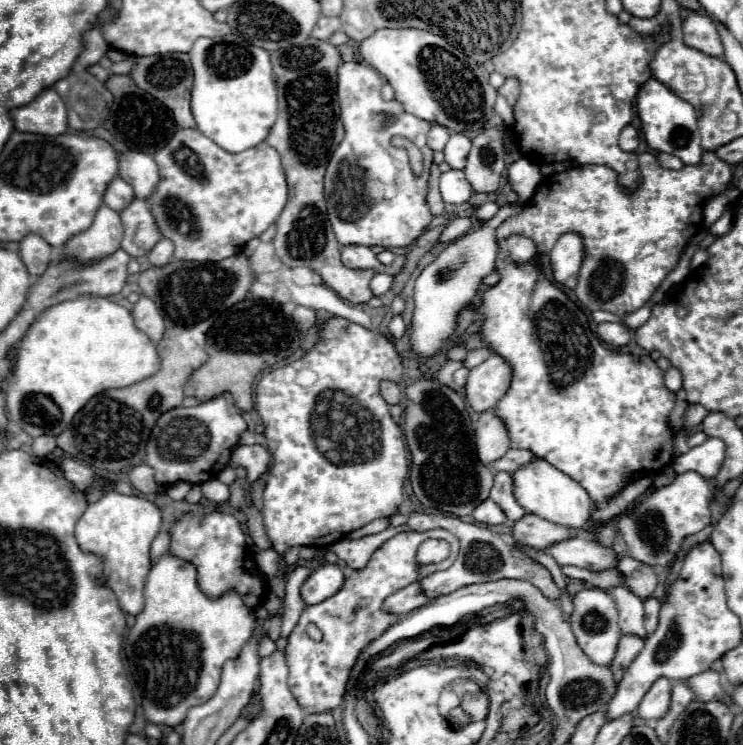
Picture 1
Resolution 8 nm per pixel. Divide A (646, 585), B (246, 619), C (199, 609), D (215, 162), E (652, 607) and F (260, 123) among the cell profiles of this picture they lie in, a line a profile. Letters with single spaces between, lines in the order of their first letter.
A
B C
D
E
F

